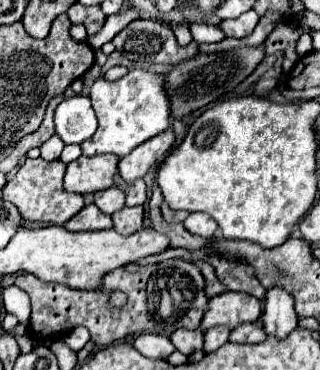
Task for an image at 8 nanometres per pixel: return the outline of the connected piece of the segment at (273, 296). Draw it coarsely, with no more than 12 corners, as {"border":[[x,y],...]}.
{"border":[[270,287],[262,323],[268,335],[286,337],[296,327],[294,299]]}

